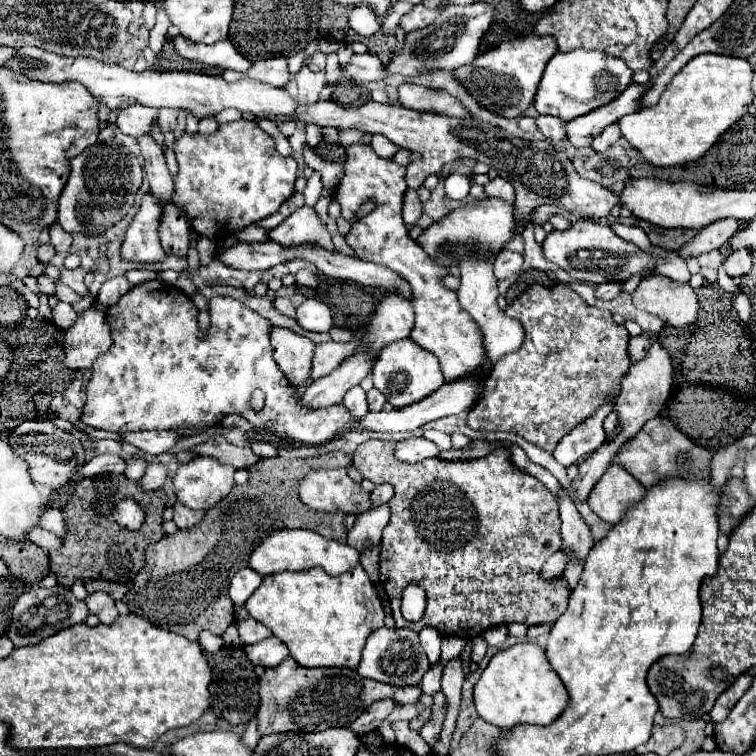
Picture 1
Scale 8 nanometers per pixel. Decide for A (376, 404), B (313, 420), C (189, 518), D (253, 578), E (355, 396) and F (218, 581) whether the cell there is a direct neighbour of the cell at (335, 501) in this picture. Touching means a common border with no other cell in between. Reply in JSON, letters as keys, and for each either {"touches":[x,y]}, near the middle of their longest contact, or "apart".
{"A":"apart","B":"apart","C":"apart","D":"apart","E":"apart","F":{"touches":[309,506]}}

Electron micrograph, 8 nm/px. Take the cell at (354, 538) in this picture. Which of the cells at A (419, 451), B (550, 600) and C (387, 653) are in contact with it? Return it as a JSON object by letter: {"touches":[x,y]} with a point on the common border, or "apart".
{"A":"apart","B":{"touches":[386,523]},"C":"apart"}

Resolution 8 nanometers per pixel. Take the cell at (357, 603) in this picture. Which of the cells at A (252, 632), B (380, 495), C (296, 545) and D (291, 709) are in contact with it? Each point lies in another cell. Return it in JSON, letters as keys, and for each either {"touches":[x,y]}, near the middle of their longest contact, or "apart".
{"A":{"touches":[261,623]},"B":"apart","C":{"touches":[311,568]},"D":{"touches":[319,667]}}

